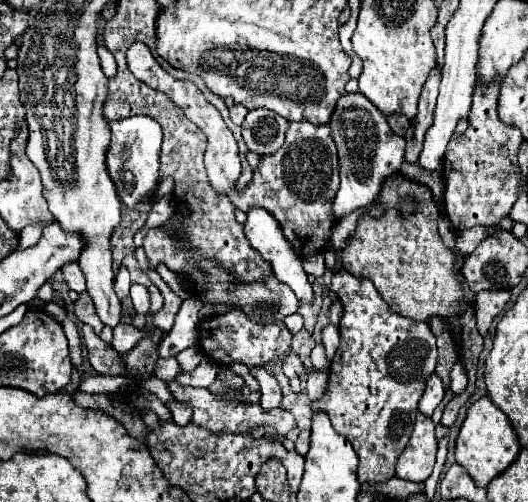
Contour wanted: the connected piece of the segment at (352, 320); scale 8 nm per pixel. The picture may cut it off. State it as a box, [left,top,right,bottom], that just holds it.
[311,269,437,483]

